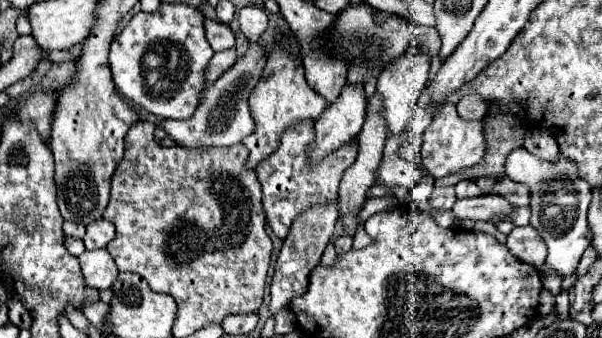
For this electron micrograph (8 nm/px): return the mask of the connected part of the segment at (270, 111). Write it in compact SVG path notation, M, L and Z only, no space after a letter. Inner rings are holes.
M280 43L270 53L264 73L262 73L256 89L252 91L250 107L252 107L252 115L256 121L256 129L248 137L244 137L242 143L250 151L248 167L254 169L262 159L266 159L270 153L276 151L284 129L288 129L290 125L294 125L296 121L302 121L302 119L318 119L320 113L326 109L326 101L322 95L318 95L308 85L308 81L304 77L304 67Z

